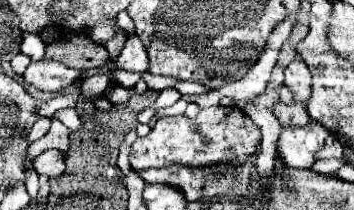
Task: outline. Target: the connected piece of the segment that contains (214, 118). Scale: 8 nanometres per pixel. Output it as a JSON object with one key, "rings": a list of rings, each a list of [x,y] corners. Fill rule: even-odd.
{"rings":[[[210,106],[200,110],[196,118],[186,116],[172,116],[160,118],[146,138],[136,138],[130,150],[130,166],[132,170],[140,172],[146,168],[164,168],[168,164],[184,164],[192,168],[200,166],[214,166],[226,162],[244,164],[250,156],[256,154],[258,144],[262,140],[260,128],[252,122],[252,118],[244,112],[224,106]]]}

